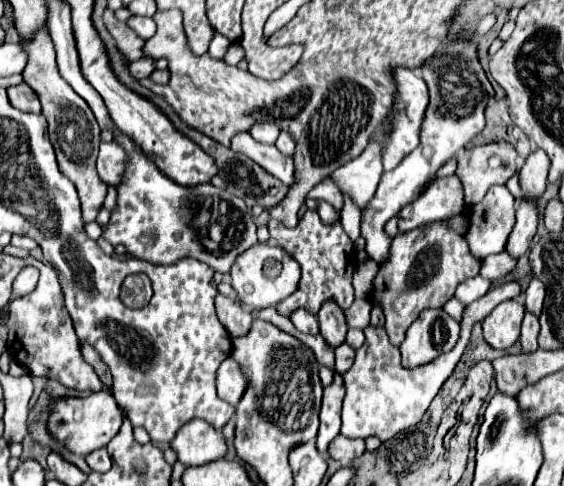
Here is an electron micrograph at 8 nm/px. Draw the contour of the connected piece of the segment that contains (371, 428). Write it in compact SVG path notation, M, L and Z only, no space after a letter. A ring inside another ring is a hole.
M517 281L503 283L495 289L491 289L481 299L467 305L463 311L463 319L461 319L461 337L459 337L457 345L449 353L439 355L431 363L415 367L415 369L407 369L401 365L399 347L391 345L385 327L373 327L373 325L365 327L365 343L357 349L353 367L347 373L343 373L347 395L343 399L341 435L349 437L349 439L357 439L357 437L365 439L365 437L375 435L381 441L387 441L387 439L395 437L399 431L417 425L421 421L421 417L425 415L433 397L439 393L441 385L447 381L447 377L453 373L455 365L459 363L465 347L471 341L473 325L481 323L499 303L503 303L507 299L515 299L519 295L519 291L521 291L521 287Z

